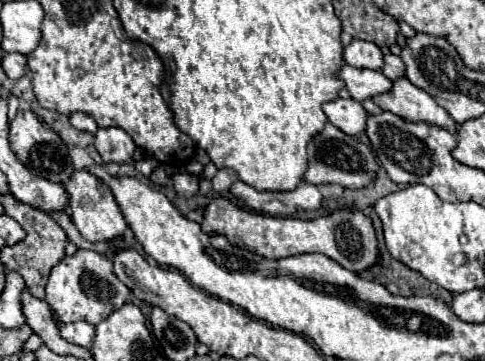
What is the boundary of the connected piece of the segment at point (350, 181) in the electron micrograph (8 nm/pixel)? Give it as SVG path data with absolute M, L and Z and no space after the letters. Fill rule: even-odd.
M329 122L307 144L307 158L309 158L309 166L307 166L307 172L303 178L315 186L339 184L343 188L363 188L365 184L369 184L375 178L375 172L379 168L375 162L375 154L371 152L371 148L367 144L355 140L353 136L343 134L339 128L335 128Z

